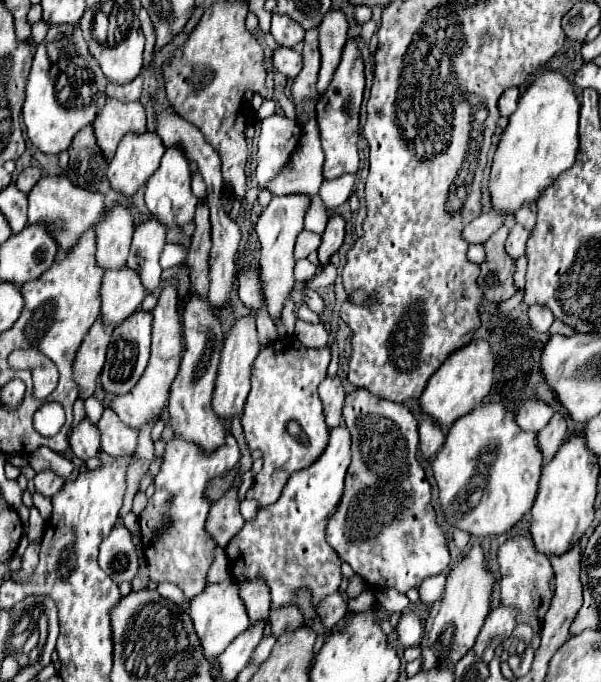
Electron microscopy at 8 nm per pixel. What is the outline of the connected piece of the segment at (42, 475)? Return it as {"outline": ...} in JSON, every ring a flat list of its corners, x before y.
{"outline":[[42,470,34,476,34,486,40,494,52,498,64,486,64,480,58,474,54,474,52,470]]}

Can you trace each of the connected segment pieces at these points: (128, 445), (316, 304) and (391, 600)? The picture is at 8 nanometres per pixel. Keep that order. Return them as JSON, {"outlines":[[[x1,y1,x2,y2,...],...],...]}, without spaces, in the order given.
{"outlines":[[[106,408,100,422,96,424,100,432,100,450,108,456,130,456,138,444,138,432,126,426,112,408]],[[304,288,304,302,310,306,310,310,314,310,316,314,322,314,324,312,324,306,326,302,322,300,322,296,310,288]],[[380,590,378,592,378,604,388,612,388,614,394,614,394,612,402,612,410,600,406,594,400,594,400,592,394,592,394,590]]]}

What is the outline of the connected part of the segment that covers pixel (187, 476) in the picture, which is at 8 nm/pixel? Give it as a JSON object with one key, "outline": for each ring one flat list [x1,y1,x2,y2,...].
{"outline":[[178,436,172,438,170,442,166,442,164,462,160,466,158,476,154,478,156,492,152,494,152,498,148,500,148,506,138,516,140,530,142,530,142,546,144,546,144,554,146,554,148,568,150,568,150,578,154,582,168,580,168,582,176,584,184,592,186,600,192,600,206,586,206,572,212,564,212,556,214,556,214,548,216,548,214,540,210,540,210,534,204,530,204,522,206,522,206,516,210,510,210,502,204,498,206,482,210,478,220,476,220,474,228,472,230,468,234,468,238,458,240,458,240,448,238,448,238,442,234,436,226,436,226,444,210,454,202,454,198,448,194,448,194,444,190,444]]}

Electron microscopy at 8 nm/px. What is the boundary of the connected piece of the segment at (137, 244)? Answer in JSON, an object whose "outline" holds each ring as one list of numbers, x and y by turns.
{"outline":[[158,220,142,222,132,238,132,248,128,256,128,266,138,272,144,290,154,292,160,286,160,254,164,248,164,228]]}

